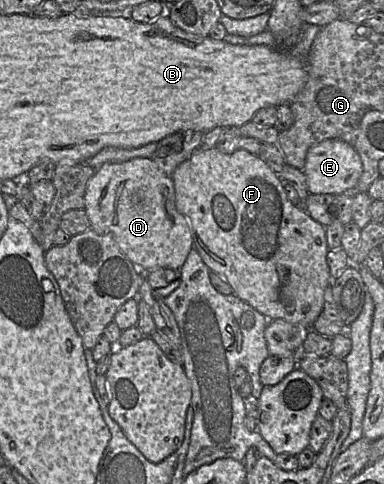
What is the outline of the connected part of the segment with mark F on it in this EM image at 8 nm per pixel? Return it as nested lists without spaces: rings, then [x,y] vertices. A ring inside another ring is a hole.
[[[199,147],[174,170],[171,177],[176,208],[187,218],[193,247],[207,267],[229,283],[233,294],[269,321],[283,319],[312,329],[323,309],[325,289],[333,280],[327,264],[326,227],[315,221],[302,205],[295,205],[289,200],[281,177],[258,155],[245,149],[225,154],[216,147]]]

